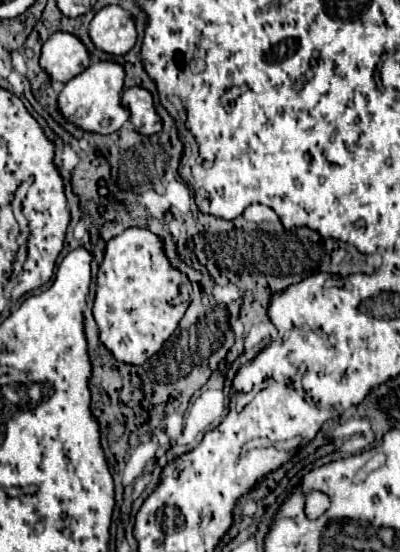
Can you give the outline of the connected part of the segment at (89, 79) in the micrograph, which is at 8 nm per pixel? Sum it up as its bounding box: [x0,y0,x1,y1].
[58,62,128,134]

